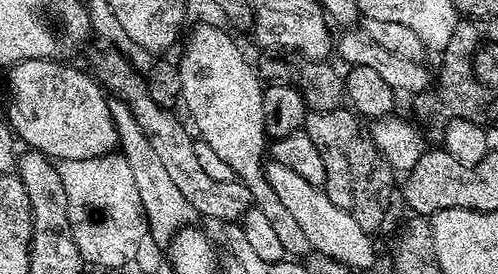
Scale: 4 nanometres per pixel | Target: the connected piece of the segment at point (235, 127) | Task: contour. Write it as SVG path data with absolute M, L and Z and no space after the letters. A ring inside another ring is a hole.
M200 23L193 25L189 32L176 67L181 84L180 100L190 112L199 139L215 151L232 168L235 177L248 188L253 205L271 223L287 255L292 258L308 256L312 249L304 230L277 197L276 190L268 186L266 162L262 160L268 148L268 137L264 130L264 86L257 69L246 60L226 28Z

